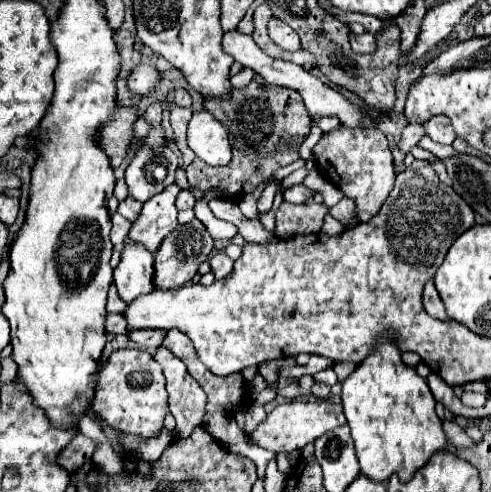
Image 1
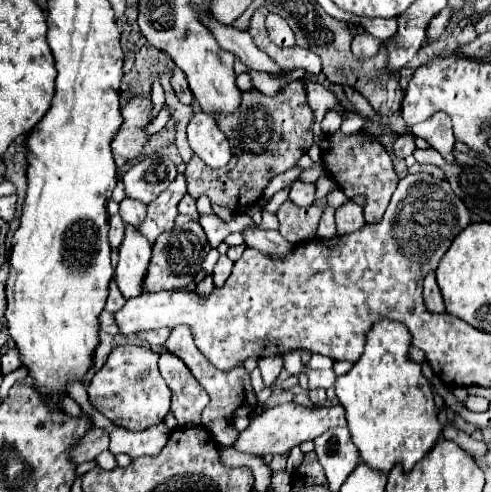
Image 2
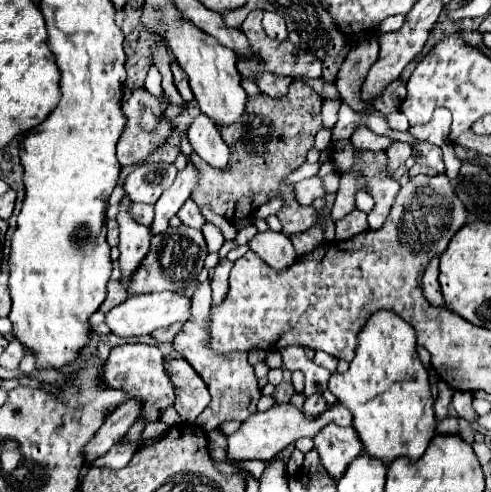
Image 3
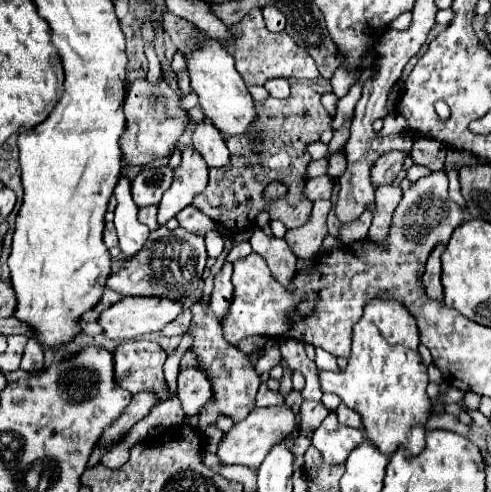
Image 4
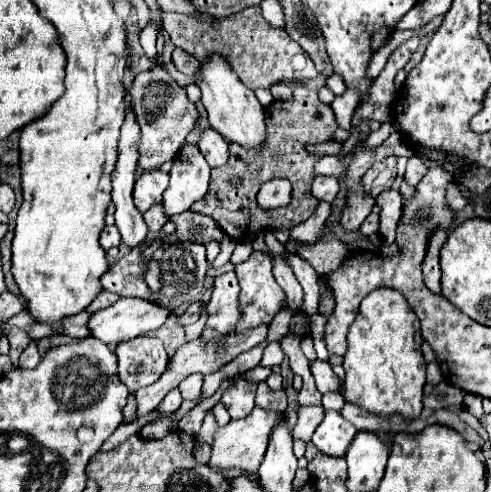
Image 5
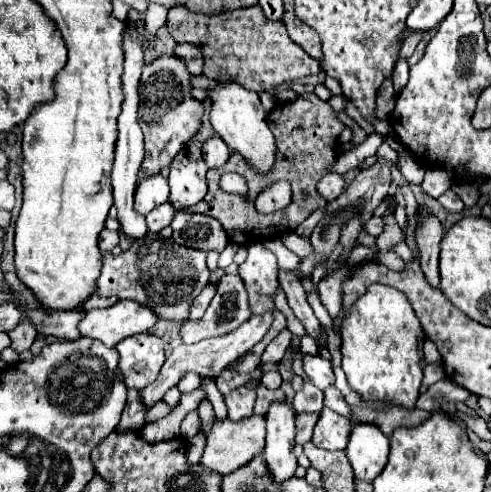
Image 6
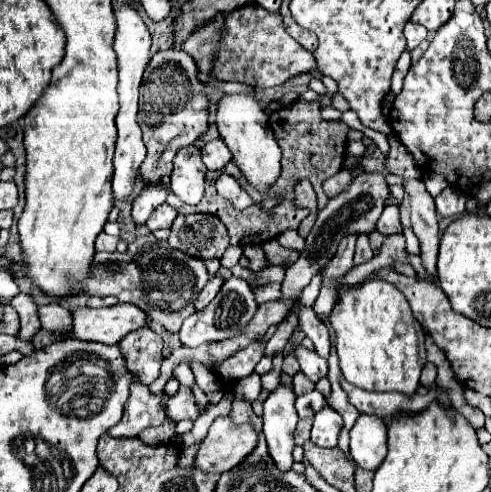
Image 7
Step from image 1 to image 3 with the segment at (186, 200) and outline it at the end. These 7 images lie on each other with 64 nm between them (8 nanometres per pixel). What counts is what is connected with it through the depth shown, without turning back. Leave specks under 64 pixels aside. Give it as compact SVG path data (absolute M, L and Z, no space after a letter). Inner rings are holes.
M188 200L188 202L178 210L178 218L180 218L182 224L188 226L188 228L204 228L204 224L206 224L206 218L202 216L200 208L196 206L196 202L192 202L192 200Z

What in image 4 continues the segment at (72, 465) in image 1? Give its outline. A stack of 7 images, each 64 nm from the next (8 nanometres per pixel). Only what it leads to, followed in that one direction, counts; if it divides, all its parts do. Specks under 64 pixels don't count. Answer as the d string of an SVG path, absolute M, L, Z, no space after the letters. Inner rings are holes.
M138 392L132 396L132 402L126 406L126 410L122 412L120 420L116 420L100 438L100 444L108 444L114 442L118 436L122 436L124 432L128 432L138 420L142 420L152 406L156 404L156 394L154 392Z

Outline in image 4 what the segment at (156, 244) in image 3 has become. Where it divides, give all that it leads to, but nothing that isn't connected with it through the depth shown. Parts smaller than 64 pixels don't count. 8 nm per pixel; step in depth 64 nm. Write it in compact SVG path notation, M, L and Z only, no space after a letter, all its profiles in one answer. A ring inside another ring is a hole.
M166 226L150 232L144 248L132 256L132 260L124 260L118 272L110 274L106 280L106 286L120 296L168 296L170 300L190 300L190 304L198 298L202 290L202 272L206 268L206 248L204 248L204 238L186 232L184 228L168 230Z

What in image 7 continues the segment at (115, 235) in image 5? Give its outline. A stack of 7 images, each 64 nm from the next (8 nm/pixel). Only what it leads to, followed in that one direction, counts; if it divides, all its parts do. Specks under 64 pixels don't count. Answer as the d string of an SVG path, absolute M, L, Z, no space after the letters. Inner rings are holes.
M100 234L96 238L96 250L106 250L106 252L116 252L116 244L118 244L118 238L114 236L108 236L108 234Z

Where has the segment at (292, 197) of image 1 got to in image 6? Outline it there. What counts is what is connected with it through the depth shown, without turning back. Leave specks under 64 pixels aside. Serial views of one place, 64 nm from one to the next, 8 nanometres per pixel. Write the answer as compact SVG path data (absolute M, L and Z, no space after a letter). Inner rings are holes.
M328 174L318 182L318 192L330 202L338 198L344 190L344 176L342 174Z

